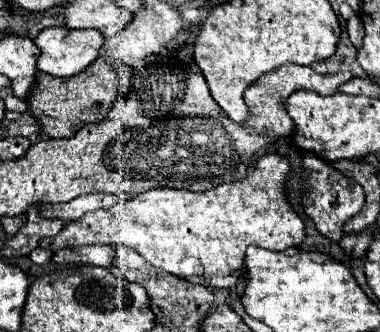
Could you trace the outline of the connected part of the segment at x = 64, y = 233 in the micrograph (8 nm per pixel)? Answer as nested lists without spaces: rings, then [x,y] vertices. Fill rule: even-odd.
[[[271,153],[261,157],[255,163],[255,171],[251,171],[243,181],[223,183],[203,193],[191,193],[183,189],[151,189],[135,195],[127,203],[115,205],[109,211],[91,211],[83,215],[83,219],[67,223],[59,235],[43,239],[41,247],[47,247],[47,251],[55,253],[59,249],[79,245],[125,245],[135,249],[151,265],[191,283],[203,283],[205,287],[217,289],[233,289],[235,283],[245,275],[245,249],[249,245],[257,245],[269,251],[287,251],[291,247],[299,247],[305,239],[305,223],[287,199],[285,179],[289,179],[289,173],[289,159],[285,155]]]

